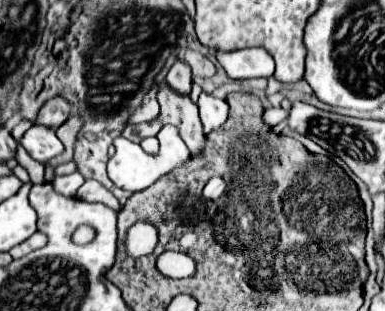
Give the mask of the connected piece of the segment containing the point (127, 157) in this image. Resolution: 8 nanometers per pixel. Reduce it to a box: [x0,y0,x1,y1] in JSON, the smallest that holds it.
[108,126,190,193]

